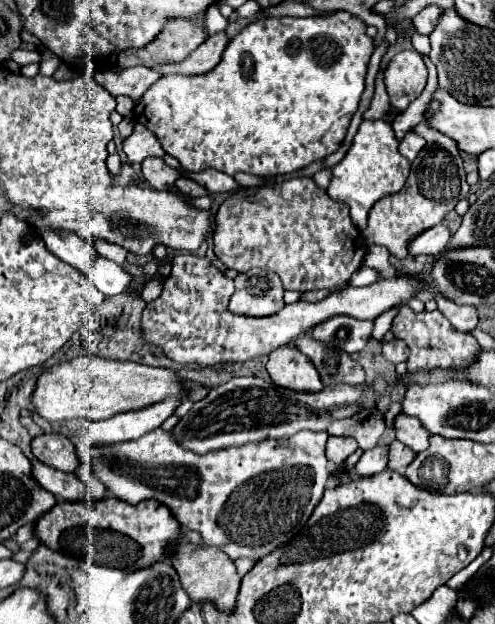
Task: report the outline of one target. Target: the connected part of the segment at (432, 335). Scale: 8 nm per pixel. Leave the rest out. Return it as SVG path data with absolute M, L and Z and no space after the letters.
M402 306L392 322L392 334L396 338L402 338L408 348L410 348L410 356L408 356L408 370L416 370L416 368L464 368L464 364L468 364L468 360L472 358L472 352L476 352L478 342L466 334L456 330L448 318L440 312L414 312L408 306Z

